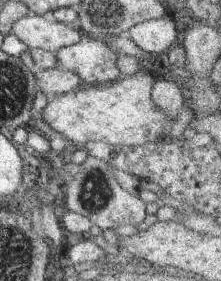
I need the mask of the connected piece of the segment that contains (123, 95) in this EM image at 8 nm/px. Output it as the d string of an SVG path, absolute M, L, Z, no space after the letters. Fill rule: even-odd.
M143 69L132 75L122 75L114 82L81 85L63 95L52 94L42 110L42 120L79 147L86 142L106 142L119 148L162 141L160 138L172 130L176 117L167 120L167 112L162 112L152 102L155 81Z

